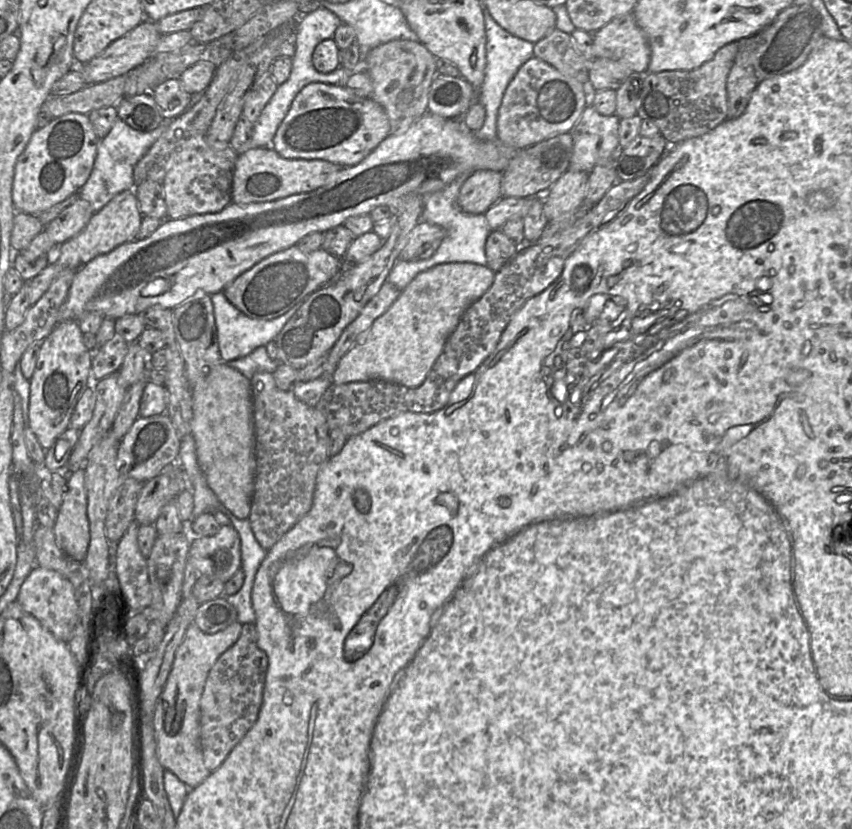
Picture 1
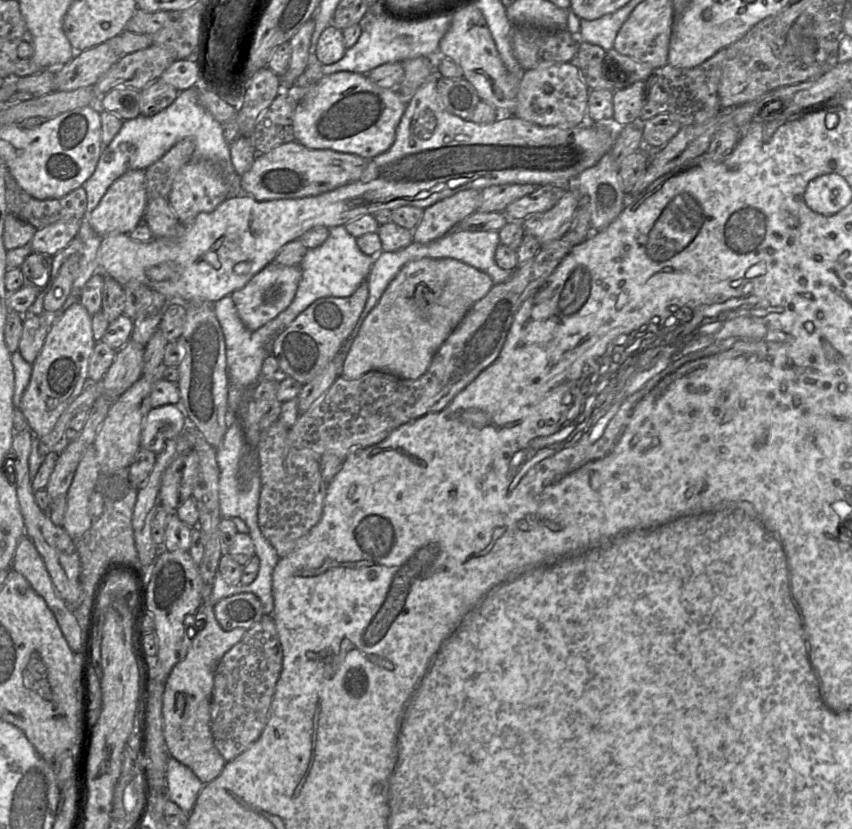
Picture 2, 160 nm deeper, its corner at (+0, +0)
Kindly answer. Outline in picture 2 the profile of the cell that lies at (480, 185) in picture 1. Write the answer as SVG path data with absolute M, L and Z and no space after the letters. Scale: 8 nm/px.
M465 189L424 209L423 217L413 232L413 241L431 243L455 229L457 225L478 211L481 191Z

